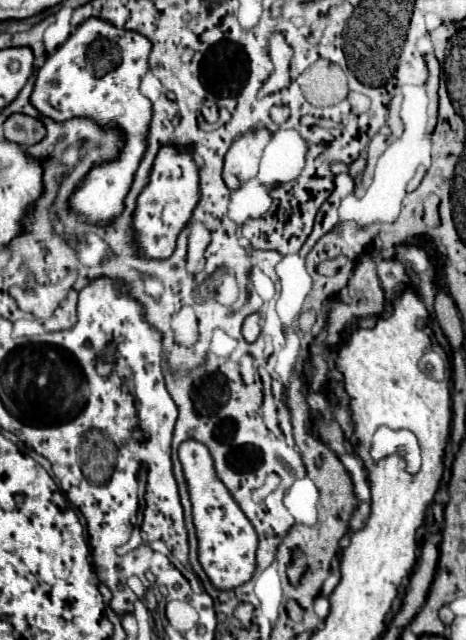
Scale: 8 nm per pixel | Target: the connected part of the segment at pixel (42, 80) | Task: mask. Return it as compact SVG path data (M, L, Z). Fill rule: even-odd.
M88 17L82 21L68 41L52 53L38 69L32 105L54 121L72 117L94 117L100 125L120 125L126 135L126 145L120 157L108 165L92 167L82 185L70 199L74 211L88 217L92 223L106 225L124 209L124 197L132 185L134 171L146 151L146 131L150 123L150 99L140 93L140 81L148 71L148 53L152 43L136 31L118 29L116 25Z

